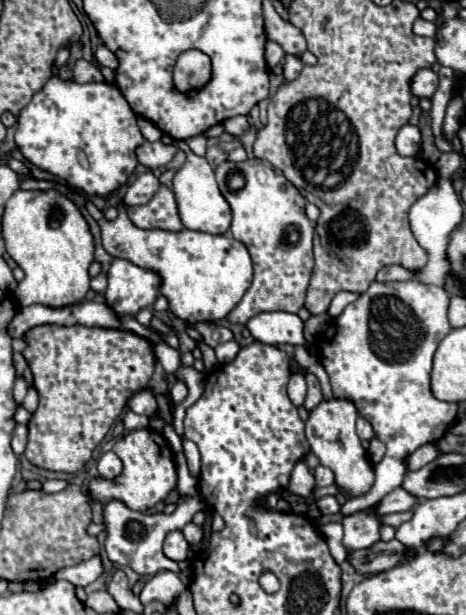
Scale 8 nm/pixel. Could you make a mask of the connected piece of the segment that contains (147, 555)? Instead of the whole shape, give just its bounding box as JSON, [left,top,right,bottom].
[102,495,206,586]

